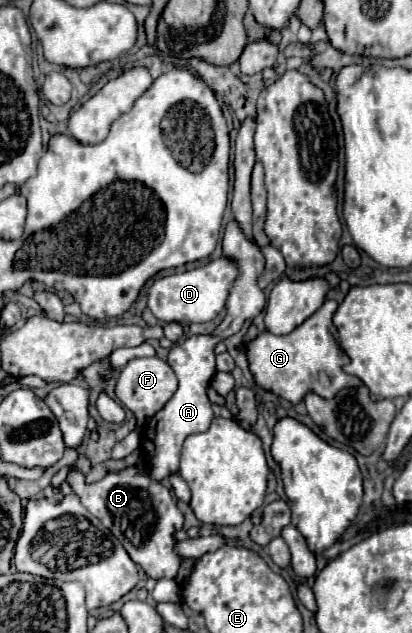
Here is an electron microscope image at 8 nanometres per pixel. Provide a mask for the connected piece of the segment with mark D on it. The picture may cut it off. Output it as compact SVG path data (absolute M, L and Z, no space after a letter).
M226 255L196 267L192 271L184 273L174 273L168 277L162 277L154 281L148 293L148 309L164 323L174 323L174 321L188 321L188 323L206 323L212 321L224 307L228 299L228 291L232 283L238 279L240 269L232 259Z

